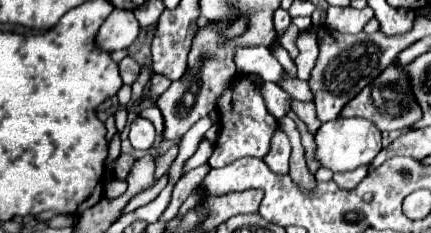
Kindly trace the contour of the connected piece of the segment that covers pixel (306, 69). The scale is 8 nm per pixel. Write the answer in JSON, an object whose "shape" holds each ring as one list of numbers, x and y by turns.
{"shape":[[301,36,297,38,297,48,299,48,299,56,295,58,295,64,297,64,297,70,299,70,299,80,309,80,309,74,315,66,315,60,317,60,317,54,319,54,319,48,317,44,313,44,313,40,309,40,309,36]]}

